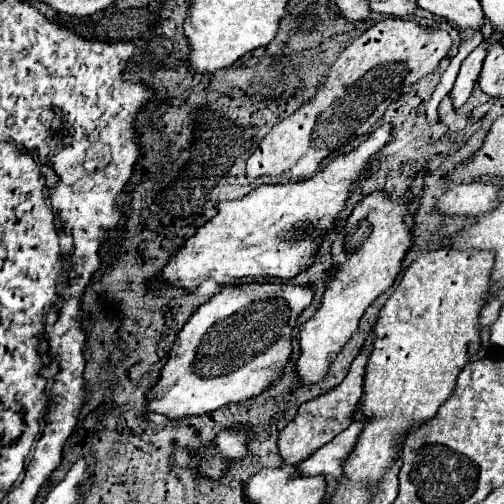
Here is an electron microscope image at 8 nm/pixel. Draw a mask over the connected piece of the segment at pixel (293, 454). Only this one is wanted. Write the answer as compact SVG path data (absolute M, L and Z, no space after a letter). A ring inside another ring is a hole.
M370 331L370 337L366 339L360 355L352 361L350 373L346 375L344 383L336 385L332 391L328 391L328 393L324 393L324 395L320 395L320 397L316 397L312 401L306 401L298 409L298 415L294 417L294 421L290 421L286 425L286 429L280 433L278 451L280 451L280 457L282 457L284 465L296 465L296 463L304 461L308 455L312 455L312 451L316 451L324 443L332 441L334 435L338 435L340 431L344 431L350 425L350 415L352 415L350 409L356 409L356 405L358 405L358 401L362 397L362 379L364 379L366 361L368 361L370 351L372 351L372 343L374 343L374 333Z

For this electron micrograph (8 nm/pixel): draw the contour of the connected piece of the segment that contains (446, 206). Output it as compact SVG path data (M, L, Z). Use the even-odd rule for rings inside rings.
M462 183L448 189L436 201L436 211L444 215L478 215L492 211L498 199L498 185L492 183Z

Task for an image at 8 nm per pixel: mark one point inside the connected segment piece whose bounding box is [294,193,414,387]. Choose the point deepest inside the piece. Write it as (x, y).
(366, 253)

